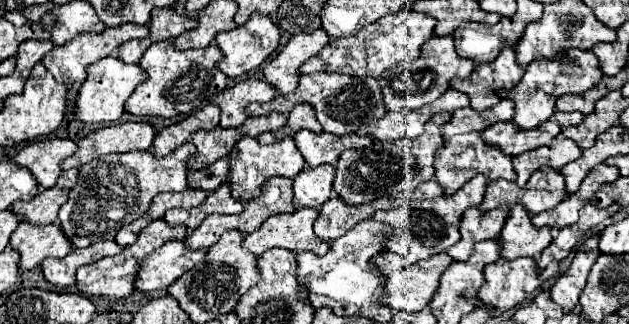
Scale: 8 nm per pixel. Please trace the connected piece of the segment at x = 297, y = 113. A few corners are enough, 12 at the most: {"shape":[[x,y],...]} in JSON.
{"shape":[[307,104],[295,106],[287,124],[277,132],[265,132],[259,144],[273,144],[303,128],[323,132],[315,110]]}

